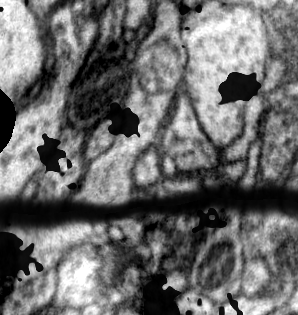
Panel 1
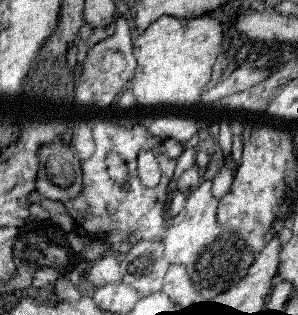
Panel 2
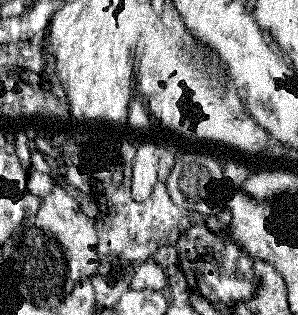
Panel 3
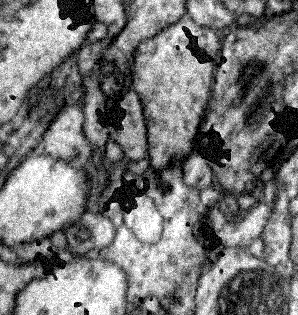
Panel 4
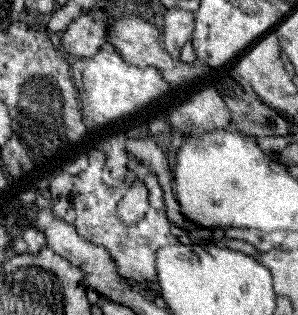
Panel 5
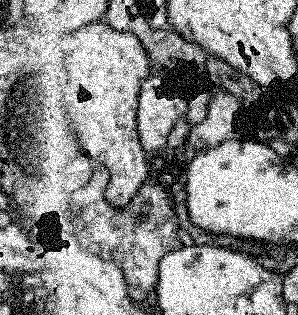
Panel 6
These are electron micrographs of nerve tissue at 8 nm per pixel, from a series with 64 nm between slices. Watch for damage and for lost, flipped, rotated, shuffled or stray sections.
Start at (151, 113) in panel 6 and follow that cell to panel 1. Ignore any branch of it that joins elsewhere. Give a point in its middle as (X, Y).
(191, 149)

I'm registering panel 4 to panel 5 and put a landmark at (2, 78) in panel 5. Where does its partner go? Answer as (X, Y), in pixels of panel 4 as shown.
(287, 51)

